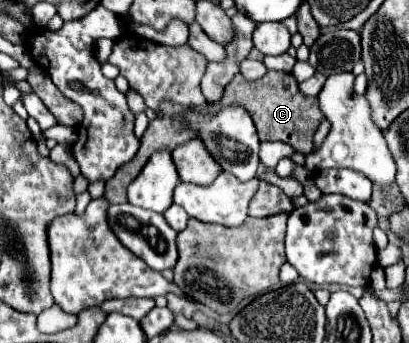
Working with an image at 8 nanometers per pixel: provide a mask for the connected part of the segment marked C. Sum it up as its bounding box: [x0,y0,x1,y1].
[221,71,325,155]

